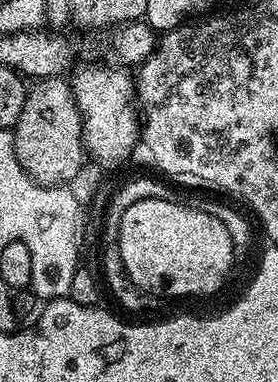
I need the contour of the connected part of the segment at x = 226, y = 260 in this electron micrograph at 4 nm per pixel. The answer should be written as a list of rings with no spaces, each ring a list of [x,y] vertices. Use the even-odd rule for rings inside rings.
[[[141,199],[119,217],[119,250],[129,279],[148,295],[203,297],[223,285],[237,247],[221,219],[213,219],[206,208],[194,209],[179,201]]]

